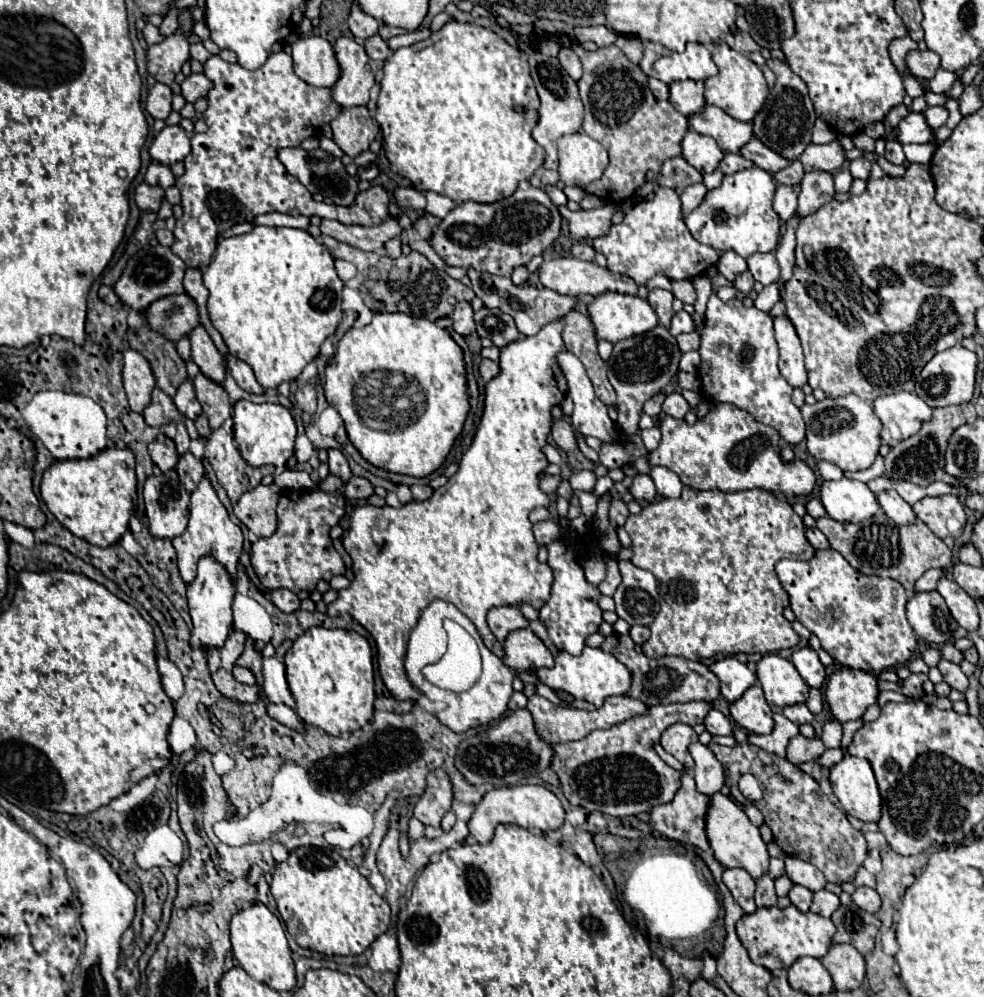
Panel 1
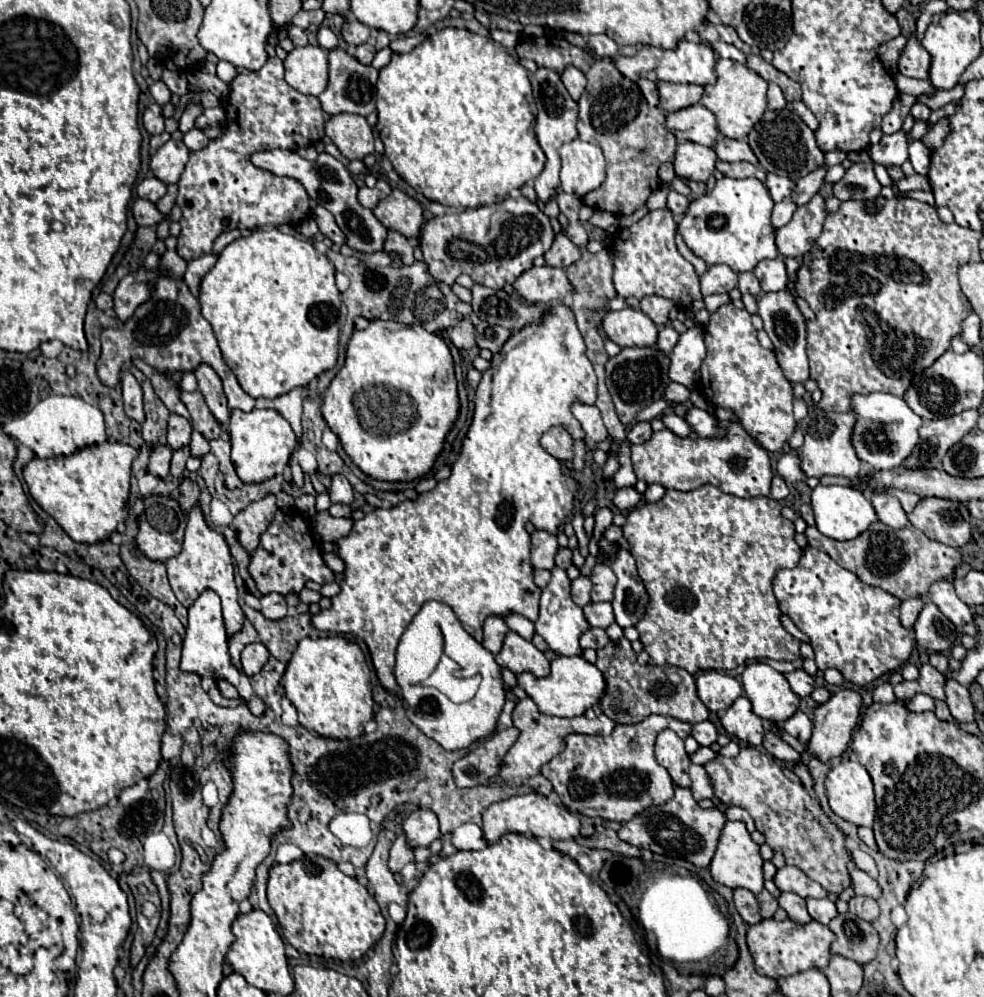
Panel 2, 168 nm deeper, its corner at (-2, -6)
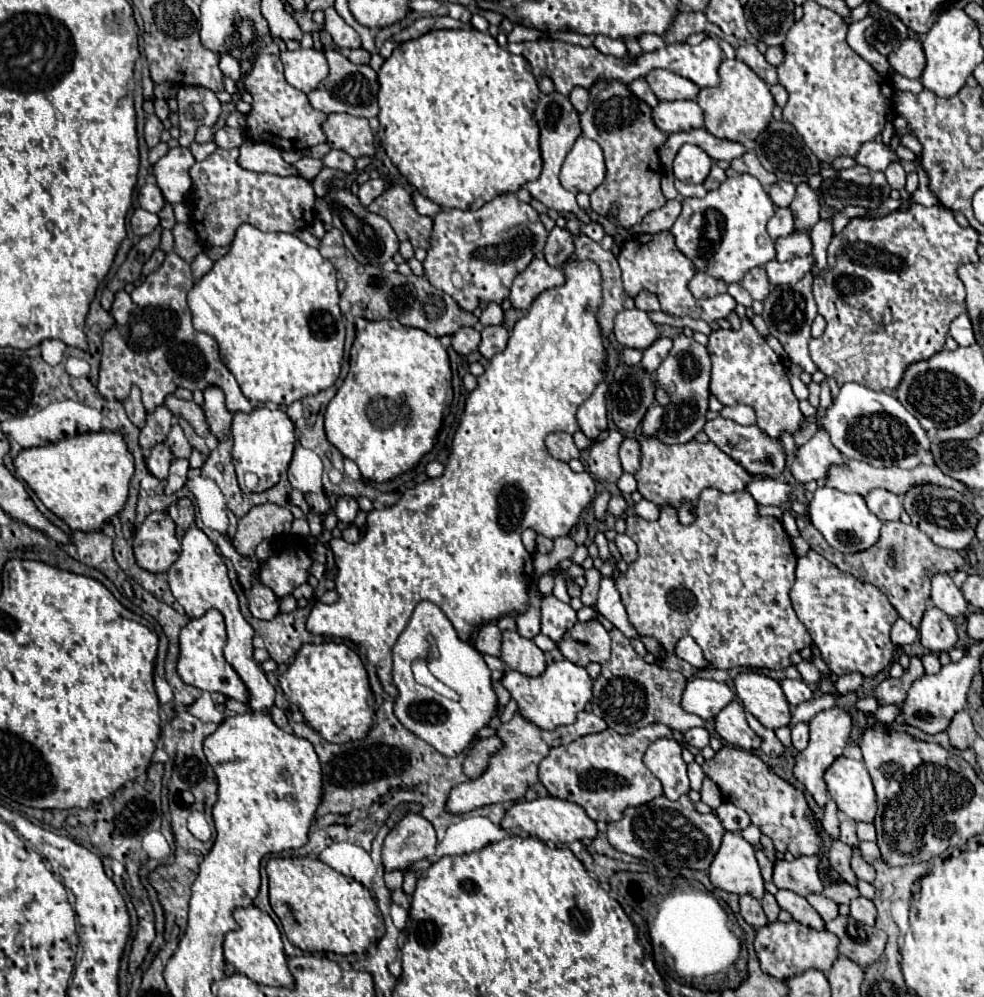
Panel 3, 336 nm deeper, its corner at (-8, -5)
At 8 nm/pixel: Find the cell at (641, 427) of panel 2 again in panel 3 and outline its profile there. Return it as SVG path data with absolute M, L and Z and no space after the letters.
M633 437L623 439L619 447L619 461L625 473L635 473L639 469L639 443Z

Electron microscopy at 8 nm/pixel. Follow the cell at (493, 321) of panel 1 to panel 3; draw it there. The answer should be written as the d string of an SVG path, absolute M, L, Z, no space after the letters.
M485 327L481 331L481 343L479 343L479 353L485 359L491 359L495 353L501 353L507 347L509 331L505 327Z

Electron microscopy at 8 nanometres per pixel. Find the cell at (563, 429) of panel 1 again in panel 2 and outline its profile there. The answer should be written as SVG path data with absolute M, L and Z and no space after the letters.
M553 426L551 430L547 430L541 438L541 446L557 460L573 460L573 438L563 426Z

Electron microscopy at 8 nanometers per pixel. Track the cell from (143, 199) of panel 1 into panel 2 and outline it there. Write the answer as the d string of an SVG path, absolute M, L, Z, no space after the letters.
M137 198L133 202L133 216L139 226L155 226L159 224L165 216L157 210L157 206L145 198Z

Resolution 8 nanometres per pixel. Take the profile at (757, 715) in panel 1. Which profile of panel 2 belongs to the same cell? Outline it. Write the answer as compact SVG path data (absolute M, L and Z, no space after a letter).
M739 696L733 702L733 706L721 718L721 724L725 726L729 736L737 736L739 740L745 740L755 748L759 748L765 738L763 720L757 718L757 714L753 714L753 706L745 696Z

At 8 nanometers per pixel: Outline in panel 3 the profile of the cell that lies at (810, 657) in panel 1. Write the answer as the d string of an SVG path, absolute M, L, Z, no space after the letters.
M783 679L783 681L781 681L781 689L783 689L783 695L787 697L789 707L797 707L799 703L809 701L809 699L813 697L811 689L807 687L807 683L805 683L803 679L797 679L797 681L793 681L793 679Z

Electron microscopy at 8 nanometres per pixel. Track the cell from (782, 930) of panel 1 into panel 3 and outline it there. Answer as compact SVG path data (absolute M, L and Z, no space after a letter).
M791 921L791 923L769 923L761 927L755 935L755 951L761 961L761 969L777 979L789 979L795 975L801 975L807 969L817 969L827 973L833 965L833 961L839 957L837 953L839 939L829 931L815 931L803 923Z

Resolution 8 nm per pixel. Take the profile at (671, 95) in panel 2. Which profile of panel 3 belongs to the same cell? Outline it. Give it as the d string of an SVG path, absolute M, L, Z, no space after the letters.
M651 69L651 73L645 75L645 81L659 101L695 99L699 95L699 87L693 81L683 79L667 69Z

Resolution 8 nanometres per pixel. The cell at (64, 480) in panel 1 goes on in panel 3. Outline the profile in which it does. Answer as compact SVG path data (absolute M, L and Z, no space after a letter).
M113 431L79 433L41 447L23 449L13 459L13 467L17 477L33 489L41 503L77 531L101 529L103 521L123 509L129 493L129 479L135 471L133 457L123 437Z

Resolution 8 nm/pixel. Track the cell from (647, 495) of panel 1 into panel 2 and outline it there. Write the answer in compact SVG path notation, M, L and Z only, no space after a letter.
M621 488L621 490L617 490L613 502L619 510L625 512L625 510L633 510L641 502L641 498L643 498L643 494L637 492L635 488Z

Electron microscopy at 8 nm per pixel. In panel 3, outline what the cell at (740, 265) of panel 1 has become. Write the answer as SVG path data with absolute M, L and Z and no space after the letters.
M695 273L695 277L689 281L687 289L691 291L691 295L695 299L703 299L703 297L715 297L715 295L723 293L727 289L727 285L723 281L709 277L707 273Z

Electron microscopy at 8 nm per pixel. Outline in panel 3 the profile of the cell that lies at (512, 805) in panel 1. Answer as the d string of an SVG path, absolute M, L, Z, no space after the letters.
M543 797L535 801L517 801L507 813L501 823L503 829L511 827L523 827L529 835L539 837L541 841L553 841L553 843L571 843L571 841L593 841L597 837L597 827L595 821L585 813L583 807L563 801L557 797Z

